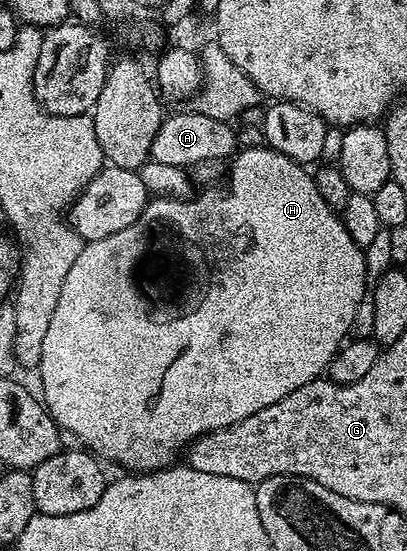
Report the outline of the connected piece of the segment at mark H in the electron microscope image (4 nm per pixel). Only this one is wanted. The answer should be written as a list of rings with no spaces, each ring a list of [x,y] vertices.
[[[259,145],[259,147],[246,148],[243,146],[229,160],[228,165],[230,165],[230,187],[214,187],[211,191],[200,193],[198,191],[186,199],[151,198],[144,213],[135,223],[128,225],[128,229],[120,229],[120,233],[112,233],[112,237],[100,237],[100,241],[86,243],[80,257],[76,257],[76,262],[72,264],[72,269],[68,269],[68,277],[64,277],[64,285],[60,285],[60,301],[56,301],[56,310],[52,312],[52,322],[48,325],[48,333],[44,337],[44,349],[40,353],[40,361],[36,368],[38,379],[42,382],[40,398],[46,412],[54,418],[55,423],[67,436],[75,435],[82,442],[79,444],[93,452],[99,460],[105,461],[107,464],[109,464],[108,462],[119,463],[120,466],[126,467],[122,469],[130,473],[161,471],[162,468],[171,466],[177,460],[174,458],[177,457],[178,450],[180,450],[180,455],[183,449],[189,448],[190,444],[199,439],[201,435],[236,425],[236,421],[244,421],[244,417],[252,417],[252,413],[260,413],[260,409],[268,409],[268,405],[276,405],[276,401],[280,401],[284,397],[288,397],[288,393],[300,389],[300,385],[308,385],[313,379],[319,378],[327,370],[339,348],[347,342],[354,325],[356,309],[368,293],[368,283],[366,287],[368,276],[363,248],[358,247],[356,241],[352,241],[352,237],[348,237],[348,229],[344,229],[339,212],[335,208],[329,207],[324,201],[324,197],[320,197],[320,192],[314,184],[313,174],[303,164],[284,157],[284,153],[276,153],[268,146]]]

